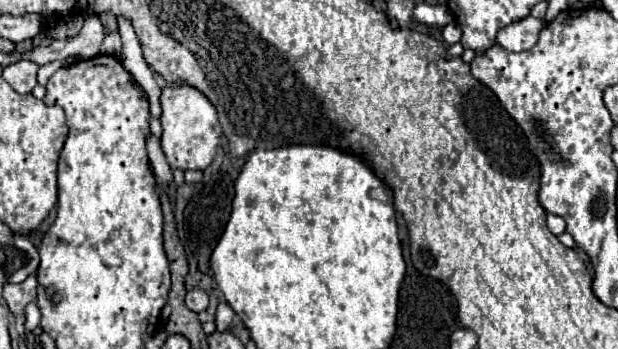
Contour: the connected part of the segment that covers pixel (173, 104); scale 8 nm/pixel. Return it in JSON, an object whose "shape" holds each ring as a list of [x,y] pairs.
{"shape":[[[165,86],[161,90],[161,126],[163,126],[163,152],[171,168],[181,170],[205,170],[219,148],[223,128],[219,124],[219,114],[209,98],[193,86]]]}

